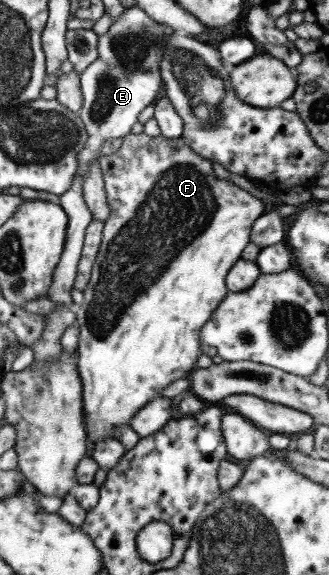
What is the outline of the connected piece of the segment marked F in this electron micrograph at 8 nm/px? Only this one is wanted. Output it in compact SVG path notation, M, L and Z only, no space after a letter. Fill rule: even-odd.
M129 133L123 137L121 147L110 155L101 155L98 158L103 179L106 198L109 204L110 214L104 221L102 231L102 244L98 252L95 264L93 264L92 275L88 286L84 289L85 300L76 307L76 324L79 328L77 373L82 383L82 400L84 408L84 422L86 425L86 436L89 450L96 441L100 439L111 439L116 435L120 427L130 425L132 417L152 399L162 396L163 390L174 380L189 377L196 369L197 359L206 352L203 349L200 338L201 328L211 319L213 312L223 299L228 295L226 276L233 265L241 259L245 247L251 243L251 229L256 219L259 219L265 211L264 200L253 196L247 190L233 184L232 181L217 178L213 170L212 162L197 155L181 137L167 139L159 134L157 137L149 135Z

